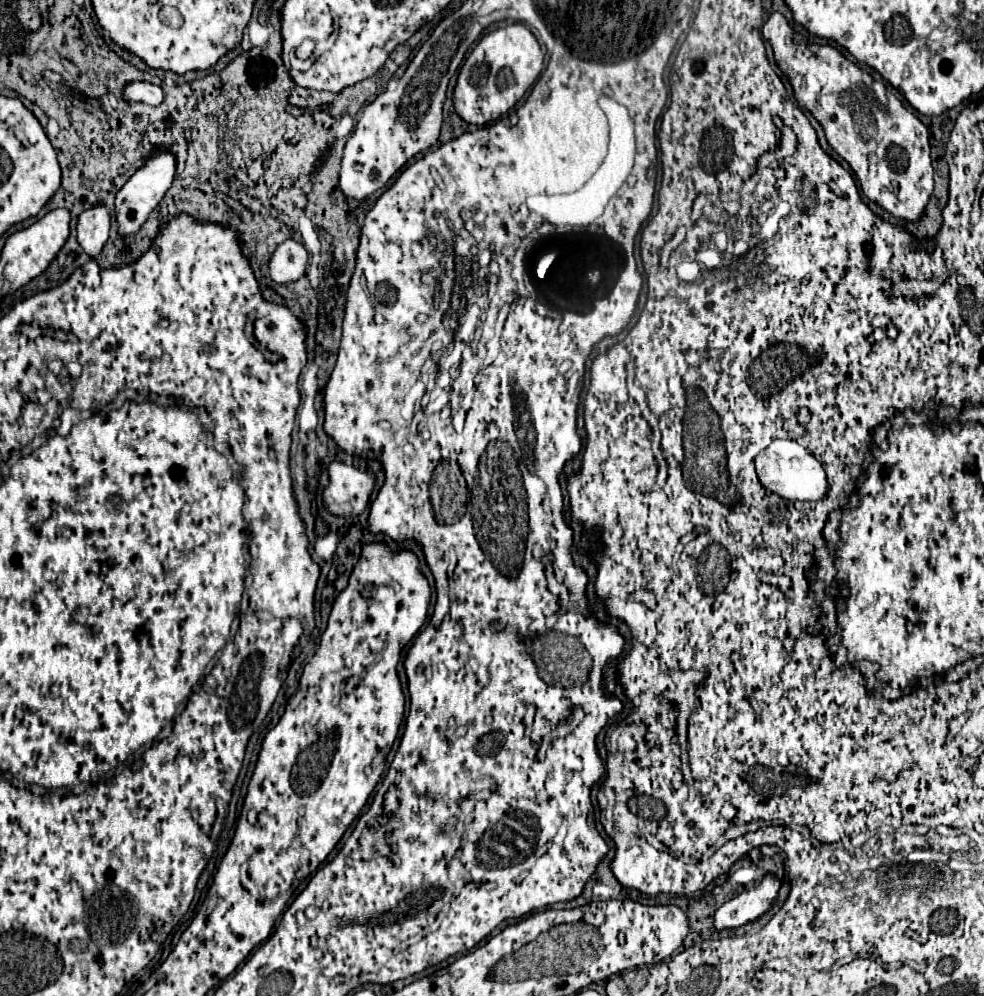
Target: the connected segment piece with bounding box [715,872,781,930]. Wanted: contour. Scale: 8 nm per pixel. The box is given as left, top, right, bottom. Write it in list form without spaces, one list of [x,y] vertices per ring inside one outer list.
[[[765,874],[763,880],[751,888],[735,896],[733,900],[725,902],[715,912],[715,928],[739,928],[749,922],[759,920],[765,912],[769,912],[777,900],[781,888],[781,880],[775,874]]]

